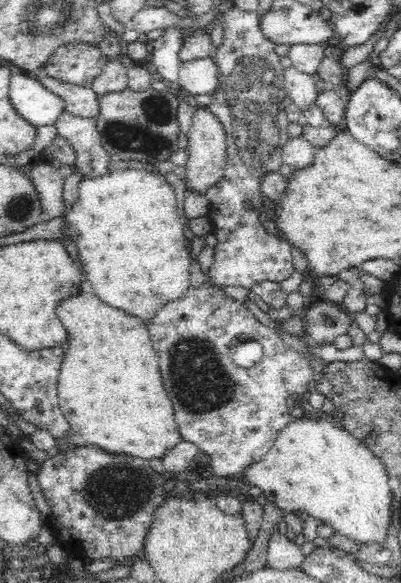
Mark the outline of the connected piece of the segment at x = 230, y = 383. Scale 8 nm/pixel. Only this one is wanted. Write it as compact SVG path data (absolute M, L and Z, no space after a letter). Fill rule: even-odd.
M193 260L187 292L179 300L165 302L147 325L181 437L197 444L199 450L211 457L211 467L217 478L231 478L259 462L273 446L281 428L293 420L285 401L289 395L304 397L303 394L309 392L307 384L315 382L315 365L313 360L287 346L278 332L258 321L244 303L225 295L223 289L208 279L197 260ZM252 341L261 344L264 355L253 368L237 366L232 359L234 349L243 342Z

